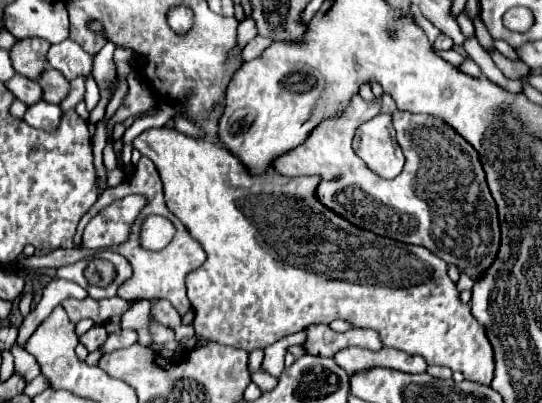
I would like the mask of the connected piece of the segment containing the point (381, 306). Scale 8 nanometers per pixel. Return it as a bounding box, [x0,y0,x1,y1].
[133,128,492,384]

